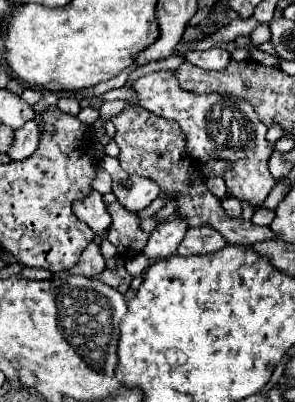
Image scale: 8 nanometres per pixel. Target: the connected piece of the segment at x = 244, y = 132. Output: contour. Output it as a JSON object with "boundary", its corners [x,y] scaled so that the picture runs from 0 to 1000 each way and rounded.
{"boundary":[[[532,177],[532,182],[505,182],[492,192],[471,192],[451,206],[451,221],[458,221],[471,261],[485,271],[498,271],[498,276],[512,276],[512,281],[525,281],[539,291],[586,296],[586,301],[600,301],[614,311],[620,331],[634,336],[634,376],[647,381],[647,391],[661,391],[681,405],[702,405],[715,396],[769,396],[790,410],[810,410],[810,425],[797,415],[783,430],[763,430],[763,455],[769,455],[769,485],[776,490],[797,490],[817,505],[844,505],[864,520],[905,495],[912,475],[939,455],[925,445],[925,435],[912,430],[912,420],[905,420],[905,400],[912,400],[912,391],[925,381],[925,356],[912,356],[898,346],[905,321],[878,301],[878,291],[864,291],[864,276],[851,271],[851,261],[837,261],[837,251],[797,251],[797,241],[742,241],[729,231],[654,236],[654,231],[614,226],[607,206],[593,201],[593,187],[580,177]]]}

